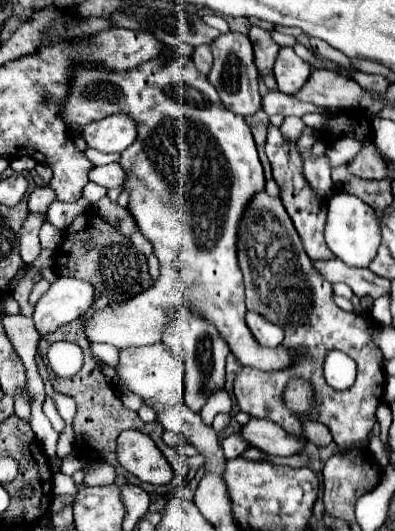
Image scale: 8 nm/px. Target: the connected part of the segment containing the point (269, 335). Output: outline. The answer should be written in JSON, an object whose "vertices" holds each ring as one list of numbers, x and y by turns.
{"vertices":[[253,311,247,313,245,321,247,321,247,327,251,329,251,333,253,333,253,337,257,339,259,345,263,345,263,347,277,347,281,343,281,339,283,339,281,327,269,323,267,319,261,319,261,315,257,315]]}

